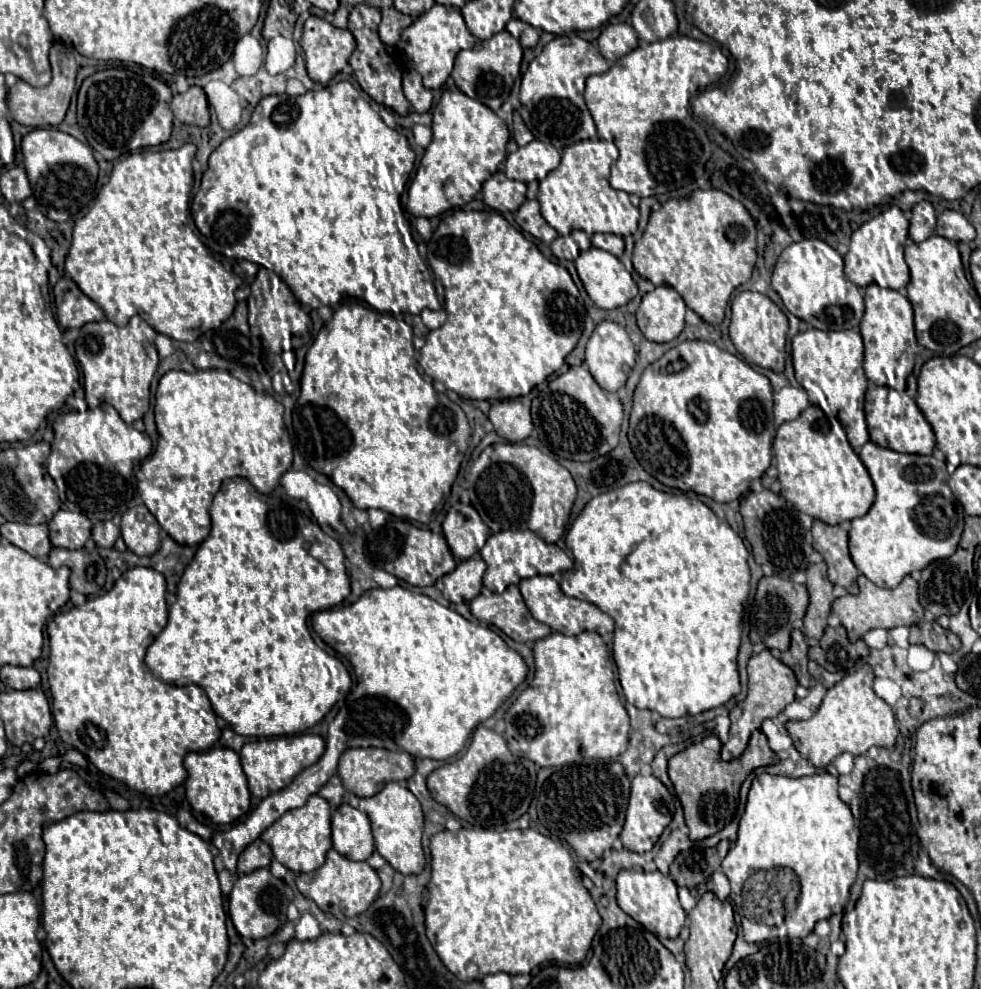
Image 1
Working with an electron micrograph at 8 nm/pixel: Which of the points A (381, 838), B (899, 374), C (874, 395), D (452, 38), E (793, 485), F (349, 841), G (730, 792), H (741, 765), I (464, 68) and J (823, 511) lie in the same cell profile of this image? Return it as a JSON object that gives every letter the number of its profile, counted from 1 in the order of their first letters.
{"A":1,"B":2,"C":3,"D":4,"E":5,"F":6,"G":7,"H":7,"I":8,"J":5}

